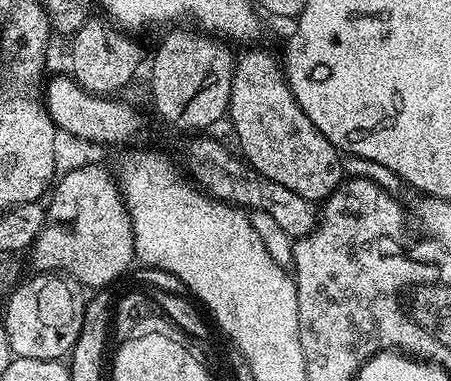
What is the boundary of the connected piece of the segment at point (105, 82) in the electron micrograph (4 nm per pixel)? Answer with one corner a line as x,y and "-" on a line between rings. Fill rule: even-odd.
89,16
82,29
73,36
74,42
74,65
71,69
74,80
84,91
88,91
98,97
106,97
117,94
118,90
126,86
137,73
140,65
147,60
143,47
136,41
114,41
115,26
103,16

